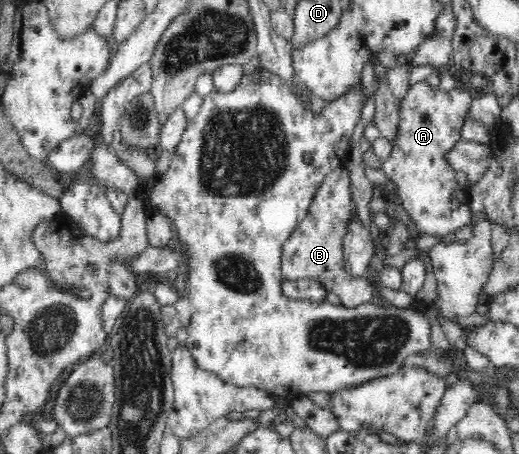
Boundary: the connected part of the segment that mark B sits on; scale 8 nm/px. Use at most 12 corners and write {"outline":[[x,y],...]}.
{"outline":[[350,170],[322,181],[306,218],[283,243],[286,280],[312,279],[343,308],[384,298],[402,289],[348,280],[343,243],[356,223]]}

